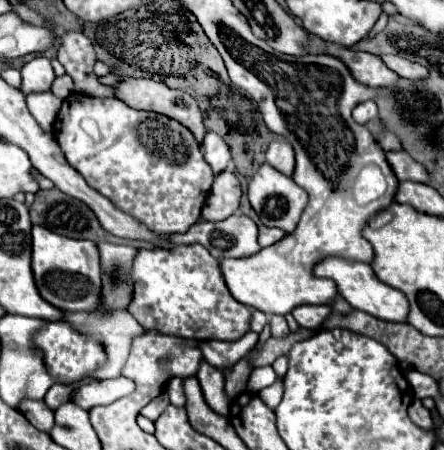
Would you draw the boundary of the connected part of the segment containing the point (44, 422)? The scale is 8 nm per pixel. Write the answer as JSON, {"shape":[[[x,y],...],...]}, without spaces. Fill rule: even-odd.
{"shape":[[[23,401],[19,405],[19,411],[25,413],[25,417],[39,429],[39,431],[51,431],[55,425],[54,411],[51,411],[43,401]]]}

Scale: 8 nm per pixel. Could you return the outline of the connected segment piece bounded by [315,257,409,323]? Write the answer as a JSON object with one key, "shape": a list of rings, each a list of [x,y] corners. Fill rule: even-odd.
{"shape":[[[329,257],[329,259],[323,259],[315,267],[315,275],[333,279],[337,283],[337,289],[339,289],[341,297],[347,303],[351,303],[353,309],[365,311],[365,313],[369,313],[373,317],[379,317],[383,321],[395,321],[395,323],[407,321],[409,301],[407,301],[405,293],[401,293],[399,289],[379,281],[379,277],[375,277],[375,271],[371,271],[369,263],[355,263],[355,261],[347,261],[347,259],[339,259],[339,257]]]}

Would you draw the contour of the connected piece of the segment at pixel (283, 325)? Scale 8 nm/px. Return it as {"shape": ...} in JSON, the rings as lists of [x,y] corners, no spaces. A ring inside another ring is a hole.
{"shape":[[[273,315],[269,319],[269,325],[271,325],[271,337],[287,337],[291,333],[283,315]]]}

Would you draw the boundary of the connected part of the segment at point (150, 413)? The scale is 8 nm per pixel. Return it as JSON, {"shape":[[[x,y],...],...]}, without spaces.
{"shape":[[[163,391],[159,397],[155,397],[151,403],[147,403],[147,405],[141,409],[141,415],[145,415],[145,417],[151,419],[151,421],[155,421],[167,405],[169,405],[169,393]]]}

